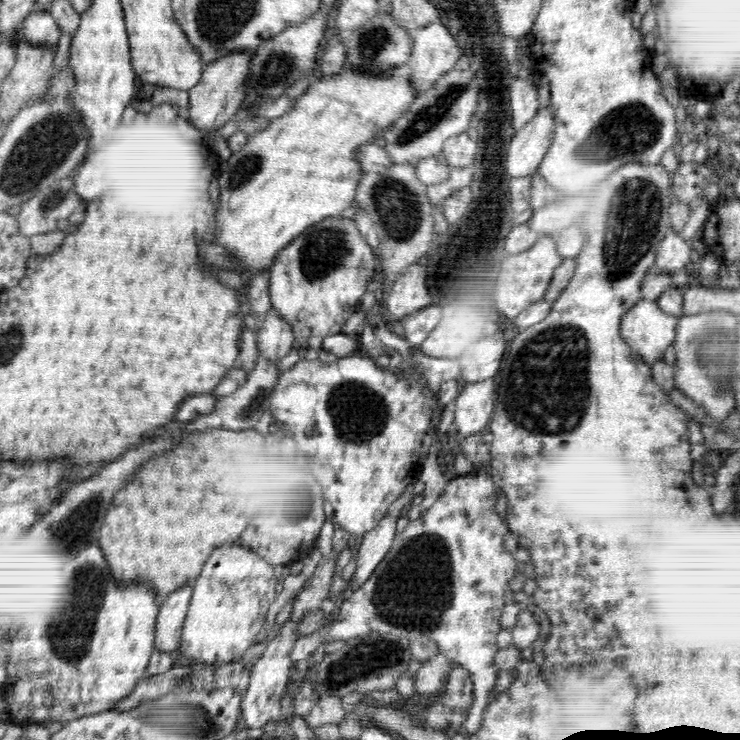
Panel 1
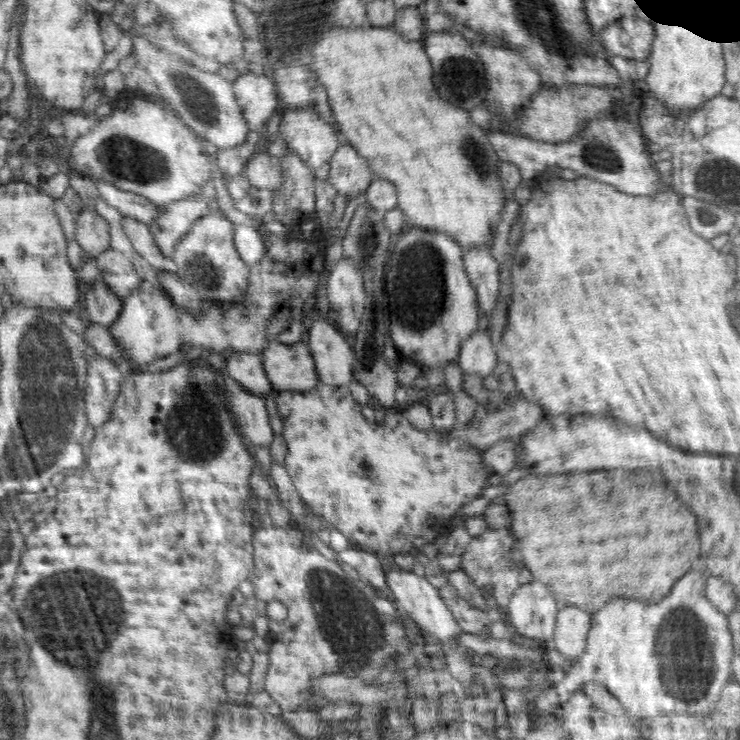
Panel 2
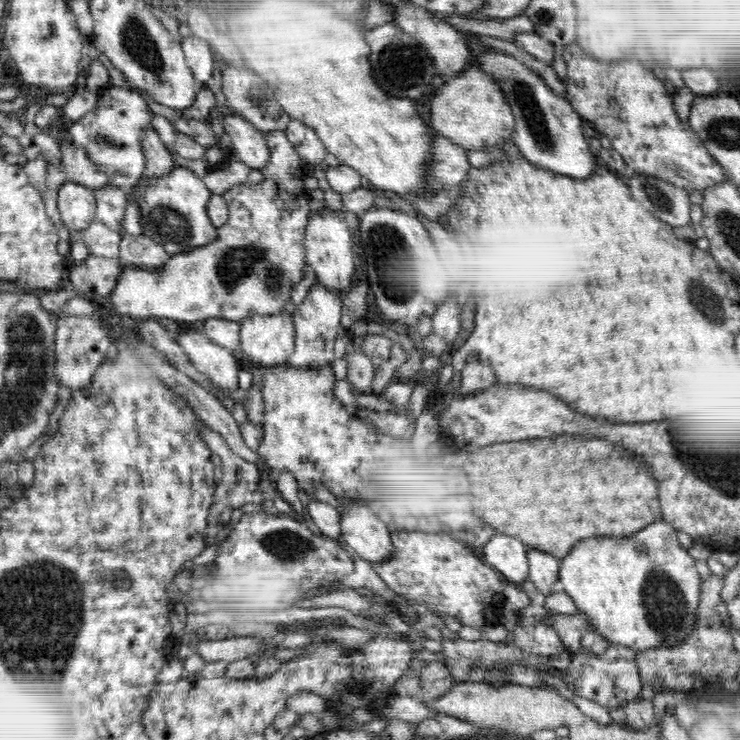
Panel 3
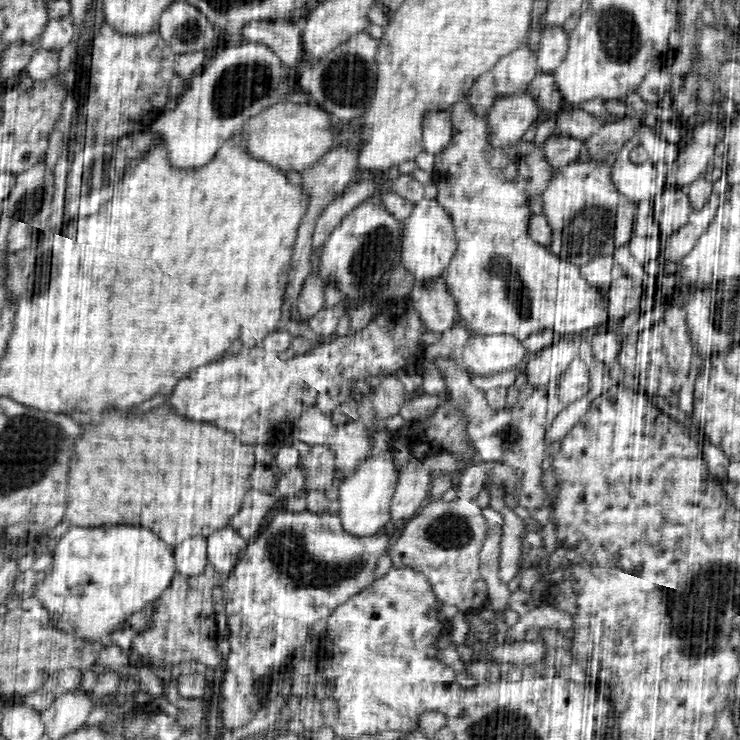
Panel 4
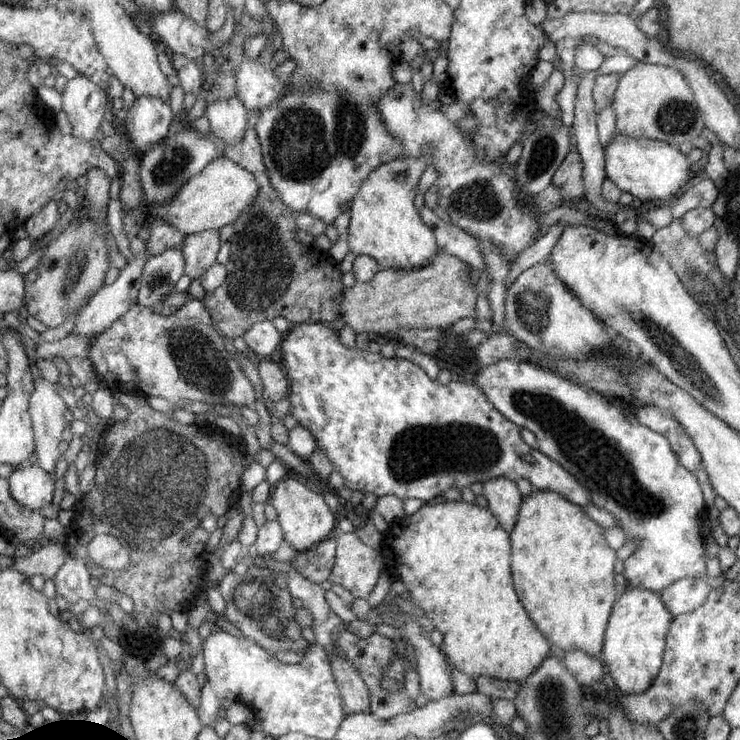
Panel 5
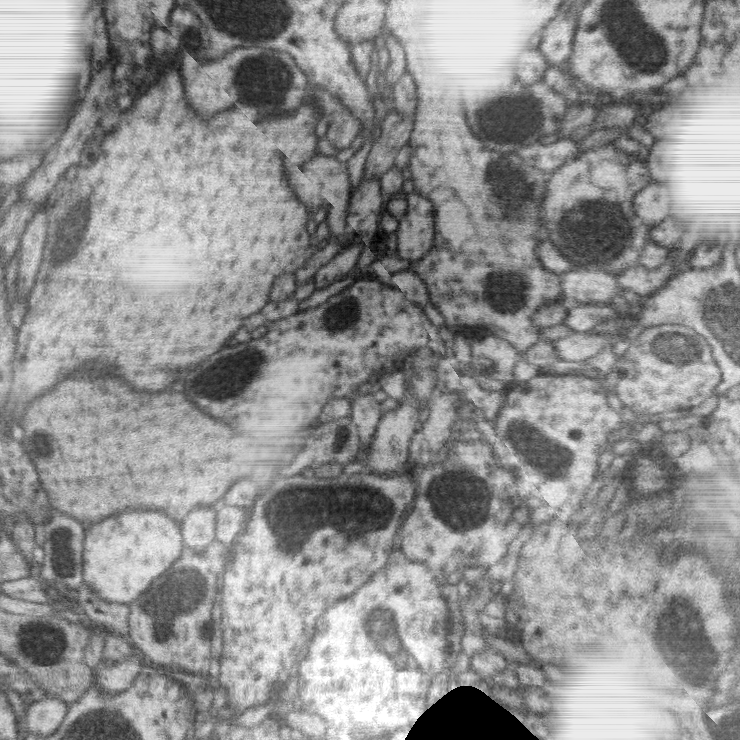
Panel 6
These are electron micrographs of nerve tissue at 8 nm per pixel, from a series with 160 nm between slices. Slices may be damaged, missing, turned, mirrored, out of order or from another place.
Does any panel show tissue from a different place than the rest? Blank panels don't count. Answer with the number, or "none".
5

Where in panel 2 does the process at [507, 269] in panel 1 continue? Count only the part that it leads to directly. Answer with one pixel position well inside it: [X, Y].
[207, 259]

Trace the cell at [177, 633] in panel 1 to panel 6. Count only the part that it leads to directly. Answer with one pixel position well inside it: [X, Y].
[197, 529]

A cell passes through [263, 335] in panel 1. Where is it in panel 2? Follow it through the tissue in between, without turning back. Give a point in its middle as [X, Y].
[477, 354]

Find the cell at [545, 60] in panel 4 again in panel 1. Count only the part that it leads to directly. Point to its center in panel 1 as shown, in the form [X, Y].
[523, 97]

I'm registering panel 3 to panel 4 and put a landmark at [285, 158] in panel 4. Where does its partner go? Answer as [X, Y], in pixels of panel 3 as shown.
[461, 153]

